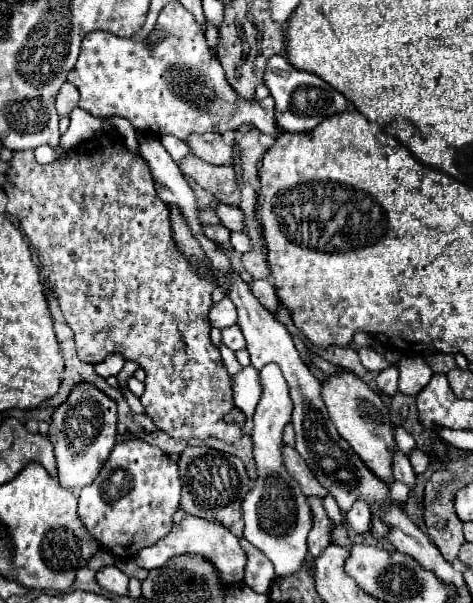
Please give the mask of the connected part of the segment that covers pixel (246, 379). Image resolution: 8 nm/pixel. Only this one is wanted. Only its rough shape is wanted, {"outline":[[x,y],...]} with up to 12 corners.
{"outline":[[249,365],[233,380],[233,400],[247,414],[250,436],[255,406],[261,398],[257,370]]}

